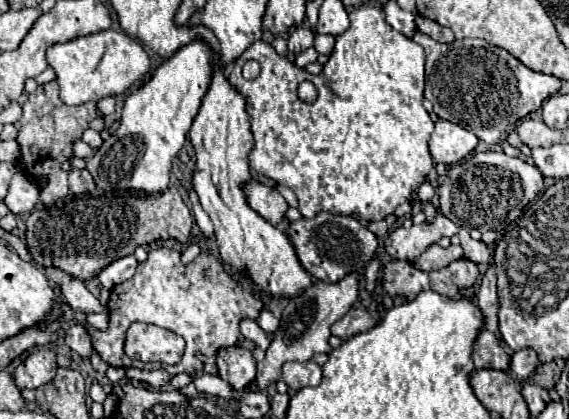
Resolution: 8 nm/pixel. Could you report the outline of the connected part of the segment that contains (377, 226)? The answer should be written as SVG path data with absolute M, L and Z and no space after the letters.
M388 215L384 221L372 221L372 223L368 223L368 229L370 229L372 233L376 233L378 237L384 237L384 235L388 235L390 229L394 227L394 221L396 221L396 217L394 217L394 215Z

